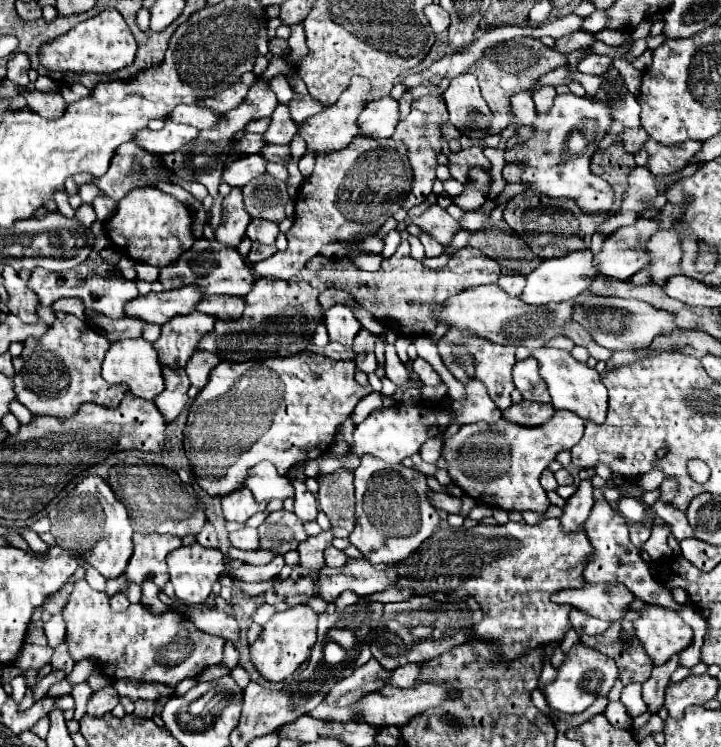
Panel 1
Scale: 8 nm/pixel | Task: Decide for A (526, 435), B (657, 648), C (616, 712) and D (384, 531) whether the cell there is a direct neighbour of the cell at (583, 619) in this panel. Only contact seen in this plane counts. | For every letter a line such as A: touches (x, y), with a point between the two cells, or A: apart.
A: apart
B: apart
C: apart
D: apart

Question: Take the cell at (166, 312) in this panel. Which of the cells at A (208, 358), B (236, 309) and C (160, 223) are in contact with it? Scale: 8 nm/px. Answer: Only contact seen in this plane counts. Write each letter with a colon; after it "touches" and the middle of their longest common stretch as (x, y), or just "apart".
A: apart
B: touches (200, 301)
C: apart

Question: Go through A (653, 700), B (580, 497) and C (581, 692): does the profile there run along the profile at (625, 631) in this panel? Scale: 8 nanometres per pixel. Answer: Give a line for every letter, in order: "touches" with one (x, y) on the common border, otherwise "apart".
A: touches (648, 675)
B: apart
C: touches (600, 652)

